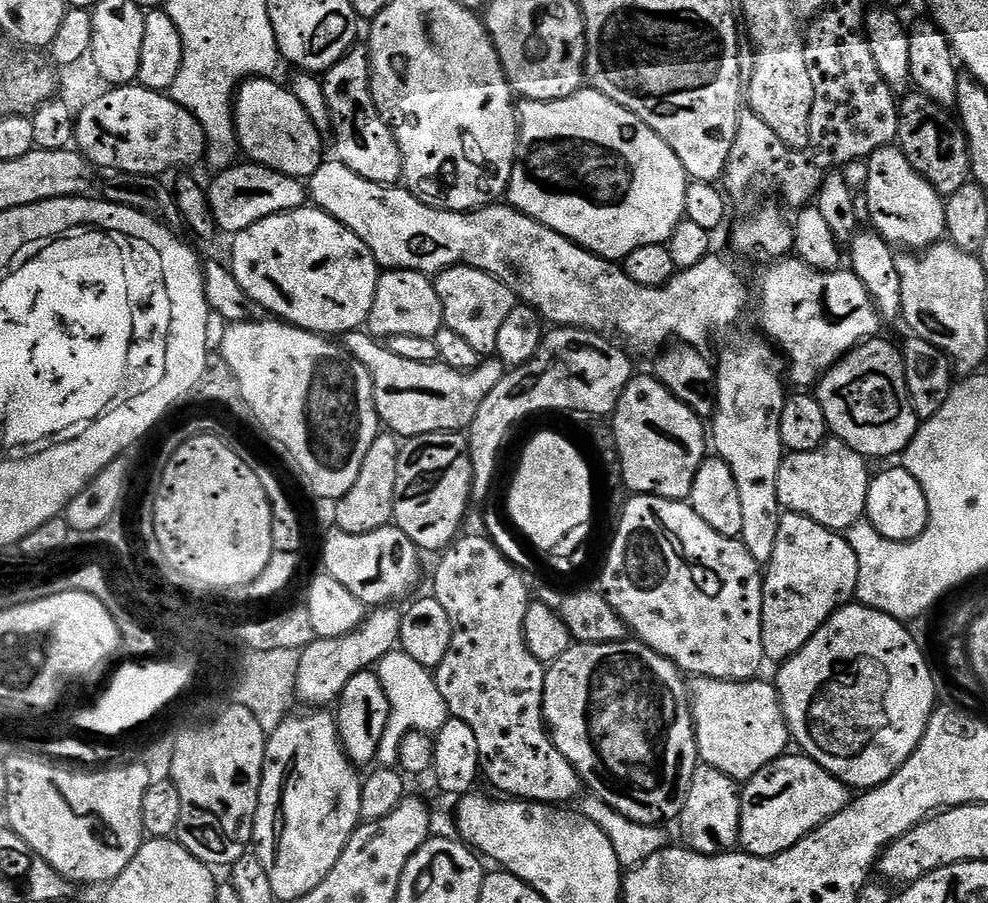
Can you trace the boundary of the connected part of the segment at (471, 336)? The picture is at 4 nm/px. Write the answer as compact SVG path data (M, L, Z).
M448 268L435 277L434 283L442 302L444 327L458 334L481 358L491 357L498 346L498 329L517 306L516 295L501 280L477 268Z

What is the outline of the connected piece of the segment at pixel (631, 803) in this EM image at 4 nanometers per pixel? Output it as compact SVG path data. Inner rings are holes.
M629 638L618 642L617 644L578 644L573 643L570 650L566 650L566 654L562 654L562 658L558 658L558 662L547 665L546 671L544 673L544 719L546 721L546 727L551 735L552 740L556 744L556 749L570 762L570 766L574 766L574 770L581 778L581 781L586 785L595 799L606 802L611 808L623 814L626 818L630 818L634 822L639 824L654 824L657 826L663 825L665 822L663 820L675 821L679 817L680 811L684 808L684 803L686 802L686 794L690 790L690 778L694 778L694 770L696 765L701 763L700 751L696 745L696 723L692 720L692 705L690 703L690 688L686 683L685 673L681 672L679 668L676 667L674 662L670 662L662 654L655 652L653 648L648 648L645 644L637 642L635 639Z

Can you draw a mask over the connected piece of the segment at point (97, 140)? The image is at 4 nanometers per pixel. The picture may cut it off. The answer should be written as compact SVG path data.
M139 83L109 87L100 97L90 102L75 117L75 147L89 164L100 168L113 168L113 173L129 172L135 176L159 176L171 168L188 168L205 159L204 134L190 110L178 106L171 95L140 87Z

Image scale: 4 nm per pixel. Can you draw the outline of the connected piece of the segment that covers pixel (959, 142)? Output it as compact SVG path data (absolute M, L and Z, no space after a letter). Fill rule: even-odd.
M919 94L905 95L898 105L898 147L910 166L914 166L914 170L918 170L922 178L926 178L926 182L945 198L952 196L954 190L962 190L962 186L970 182L971 168L967 138L959 123L939 104Z

